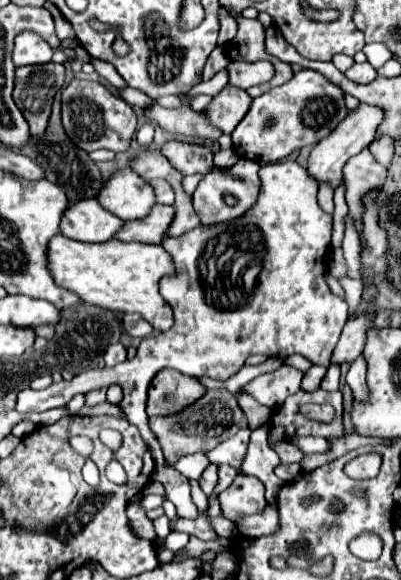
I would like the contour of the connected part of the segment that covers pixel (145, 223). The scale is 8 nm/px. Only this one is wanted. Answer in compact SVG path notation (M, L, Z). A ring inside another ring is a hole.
M157 205L153 211L137 221L127 221L125 227L115 235L121 241L139 241L161 245L167 237L167 229L175 217L175 209L169 205Z

